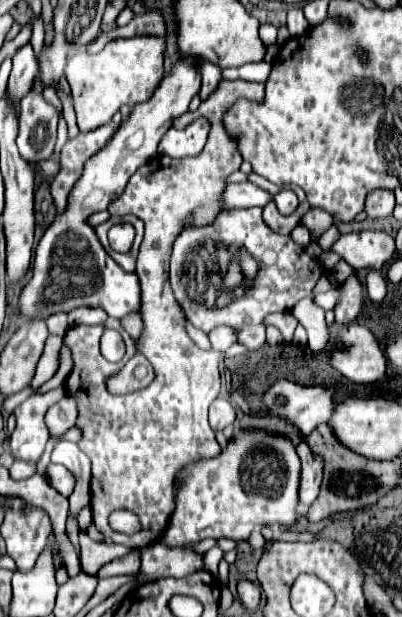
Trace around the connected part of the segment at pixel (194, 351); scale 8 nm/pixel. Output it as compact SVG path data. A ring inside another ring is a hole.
M223 80L217 92L201 102L195 112L181 114L172 125L180 130L197 118L209 118L211 132L203 152L179 160L169 156L149 158L149 162L131 176L127 190L109 206L109 214L135 214L145 222L145 240L141 244L135 270L139 274L139 280L143 282L145 292L145 332L139 342L125 342L125 358L117 364L111 364L99 352L99 340L107 324L73 326L63 338L73 352L73 372L67 378L67 392L69 396L75 396L75 400L79 400L77 426L83 430L81 450L93 462L93 524L115 544L125 544L129 548L145 548L157 542L167 530L171 514L175 510L175 470L179 470L183 462L191 462L191 458L213 458L221 450L207 420L207 410L219 394L217 364L221 356L217 352L199 350L189 338L185 330L185 312L175 300L169 284L169 256L173 242L187 226L209 226L223 210L221 198L227 186L227 176L239 170L243 162L237 140L223 126L223 114L237 102L237 98L263 102L265 84L247 80ZM137 352L143 352L153 364L155 380L147 388L133 394L109 394L107 378L113 376ZM115 510L129 510L137 514L141 530L131 536L113 532L113 528L109 526L109 514Z

